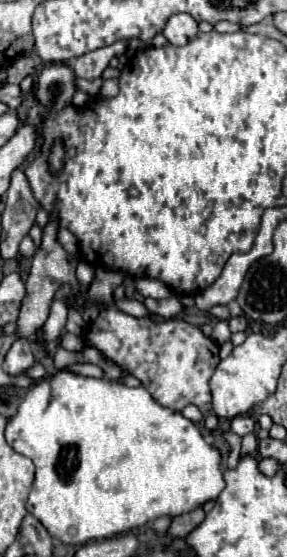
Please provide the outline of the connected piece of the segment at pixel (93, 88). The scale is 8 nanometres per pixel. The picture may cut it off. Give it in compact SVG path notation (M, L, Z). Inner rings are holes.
M101 77L93 81L76 78L76 86L78 86L78 89L86 92L88 95L98 95L102 84L103 79Z

